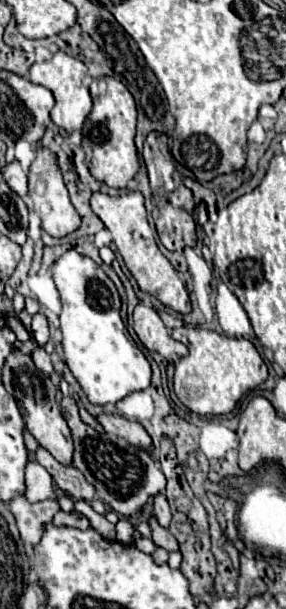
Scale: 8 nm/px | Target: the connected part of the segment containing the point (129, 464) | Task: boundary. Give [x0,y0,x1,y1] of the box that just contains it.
[62,396,166,518]

